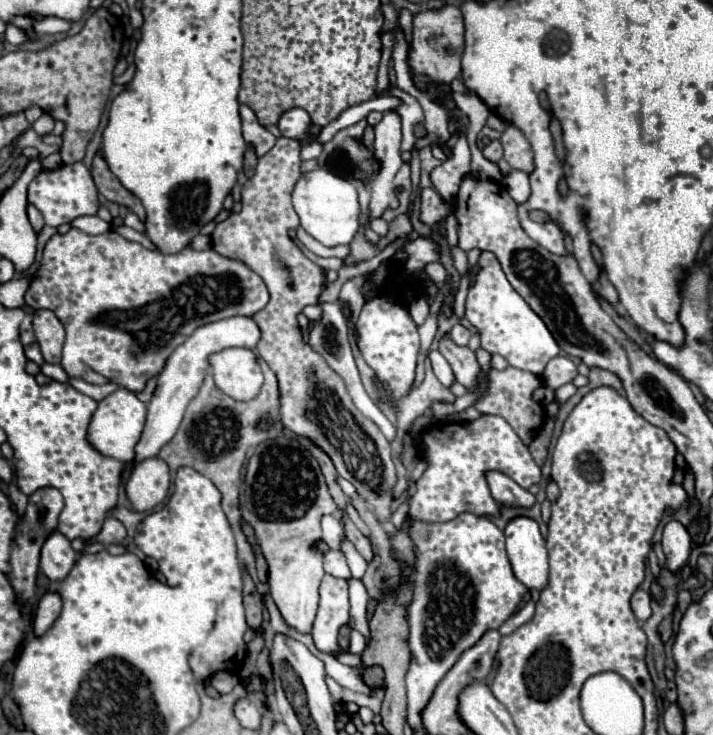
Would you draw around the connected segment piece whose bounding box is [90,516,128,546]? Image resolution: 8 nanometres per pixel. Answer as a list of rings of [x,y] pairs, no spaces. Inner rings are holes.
[[[106,518],[100,534],[96,534],[90,542],[102,542],[102,544],[128,544],[128,534],[126,534],[126,528],[120,520],[116,518]]]

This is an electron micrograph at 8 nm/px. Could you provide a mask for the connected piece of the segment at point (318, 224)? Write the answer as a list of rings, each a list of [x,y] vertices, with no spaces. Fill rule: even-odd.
[[[324,168],[302,174],[294,188],[292,202],[296,214],[300,216],[300,226],[324,246],[348,246],[354,240],[358,228],[362,226],[362,212],[354,184]]]

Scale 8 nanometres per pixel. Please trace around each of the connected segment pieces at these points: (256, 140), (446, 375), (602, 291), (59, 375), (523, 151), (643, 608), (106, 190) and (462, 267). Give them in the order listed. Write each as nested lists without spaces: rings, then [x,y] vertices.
[[[244,104],[239,107],[240,118],[242,118],[242,132],[244,132],[244,140],[256,148],[258,156],[264,156],[274,144],[276,144],[276,136],[270,134],[264,126],[258,124],[254,111]]]
[[[430,350],[428,358],[430,358],[430,362],[432,362],[432,370],[434,370],[436,378],[438,378],[444,386],[450,386],[450,384],[454,382],[454,374],[452,374],[452,368],[450,368],[450,364],[446,362],[446,358],[444,358],[440,352],[436,352],[436,350]]]
[[[600,272],[596,294],[598,294],[600,298],[604,298],[606,302],[610,302],[612,306],[618,306],[618,292],[616,292],[616,288],[610,284],[610,280],[606,278],[606,274],[604,274],[604,272]]]
[[[44,364],[42,366],[42,374],[46,374],[48,378],[52,378],[56,382],[68,382],[68,376],[66,376],[66,372],[60,366],[58,368],[52,368],[50,364]]]
[[[508,126],[502,132],[500,142],[504,146],[504,160],[514,170],[522,170],[522,172],[530,174],[534,168],[534,156],[532,156],[532,148],[530,148],[524,132],[520,132],[516,126]]]
[[[638,588],[638,590],[632,594],[632,612],[634,612],[634,616],[636,616],[640,622],[644,622],[644,620],[650,618],[652,610],[650,610],[650,594],[648,594],[648,592],[644,592],[644,590]]]
[[[100,150],[96,152],[94,162],[92,162],[92,176],[94,176],[94,182],[96,182],[96,186],[98,186],[98,192],[100,192],[106,200],[116,202],[116,204],[126,204],[132,212],[138,214],[140,220],[146,218],[144,208],[142,208],[142,202],[140,202],[134,194],[130,194],[130,192],[120,184],[120,180],[110,172],[110,168],[108,168],[108,164],[106,164],[106,160],[104,160],[104,156],[102,156]]]
[[[450,246],[450,254],[452,254],[452,262],[454,262],[454,266],[456,266],[456,270],[460,272],[460,274],[466,274],[468,272],[468,256],[466,256],[466,252],[462,250],[462,248],[458,248],[458,246]]]

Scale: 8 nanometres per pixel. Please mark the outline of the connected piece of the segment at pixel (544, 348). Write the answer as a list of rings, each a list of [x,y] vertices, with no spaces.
[[[482,252],[480,256],[480,272],[476,276],[476,284],[468,292],[466,318],[476,326],[482,338],[482,348],[492,354],[500,354],[508,360],[510,366],[542,376],[548,360],[558,356],[560,348],[552,338],[550,330],[542,322],[542,318],[524,302],[524,298],[510,286],[506,280],[496,256],[492,252]]]

